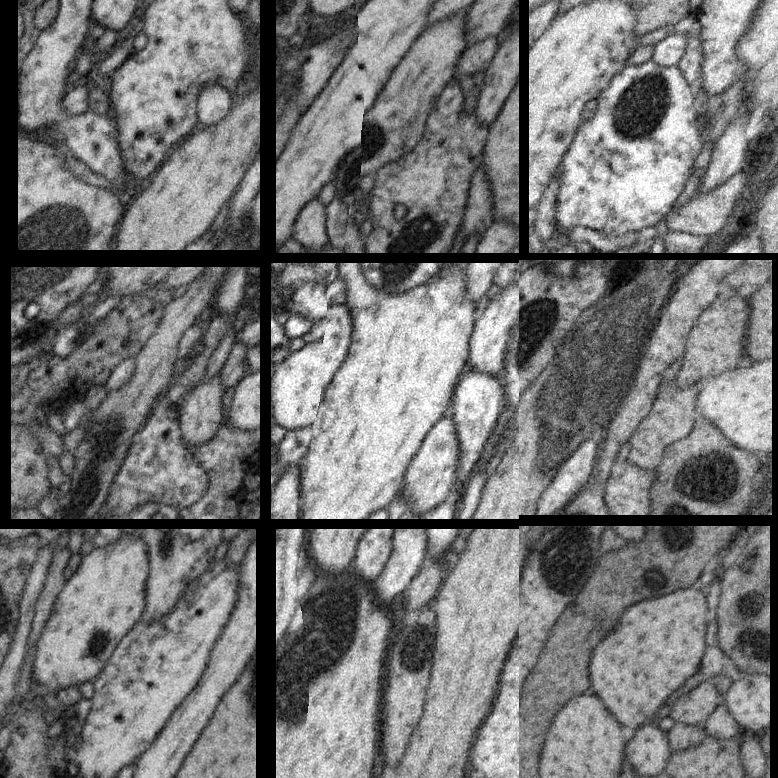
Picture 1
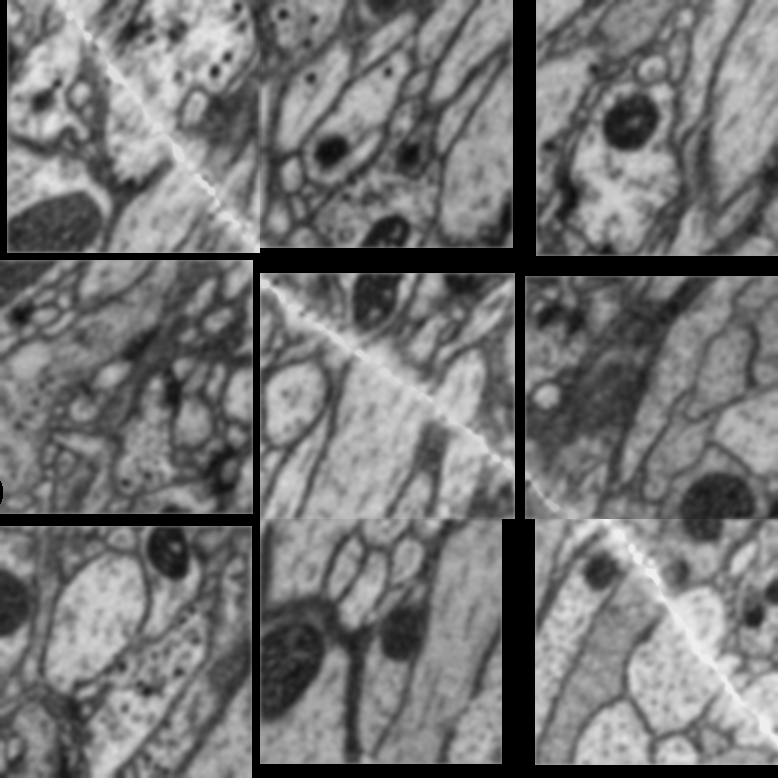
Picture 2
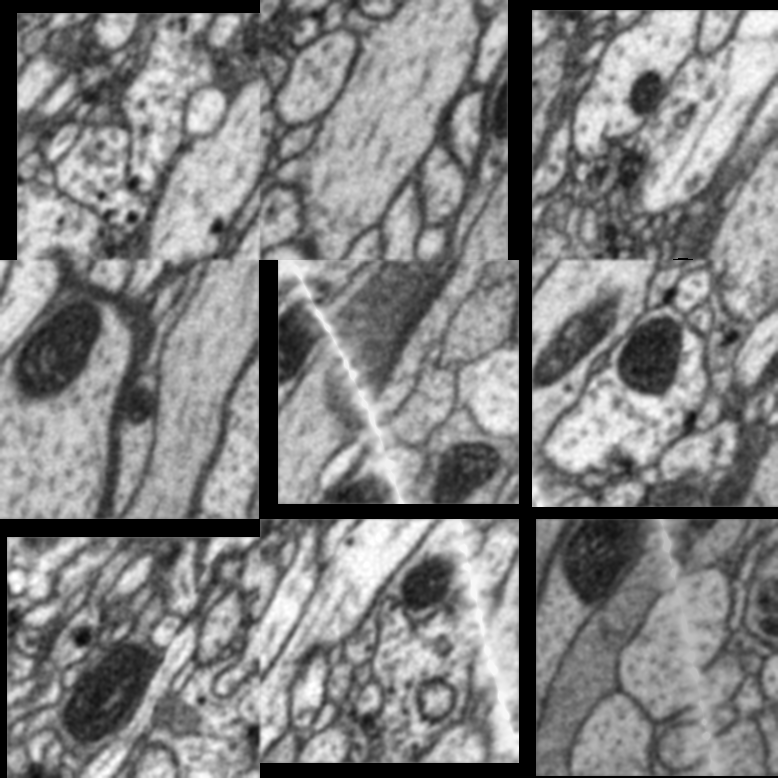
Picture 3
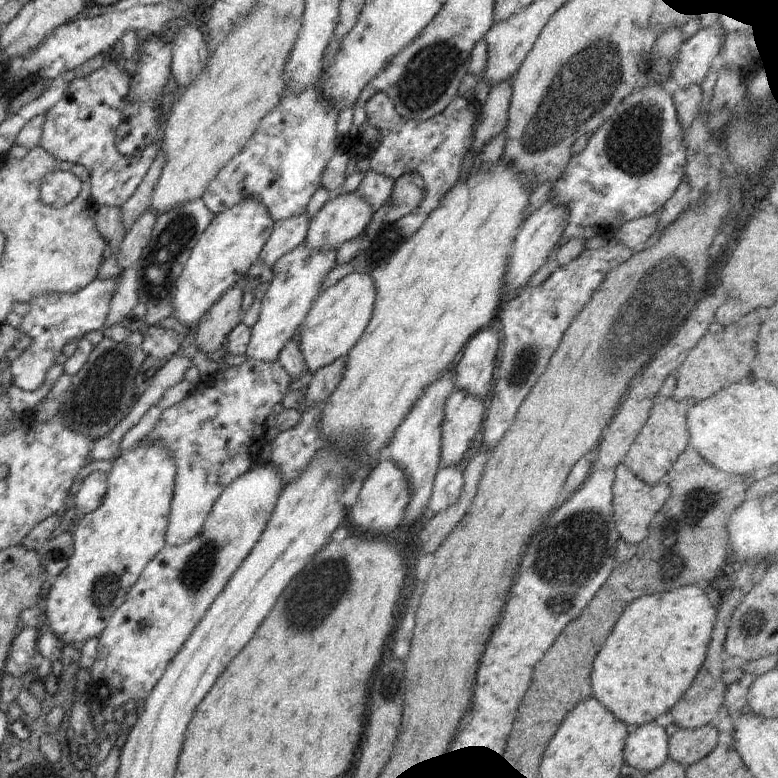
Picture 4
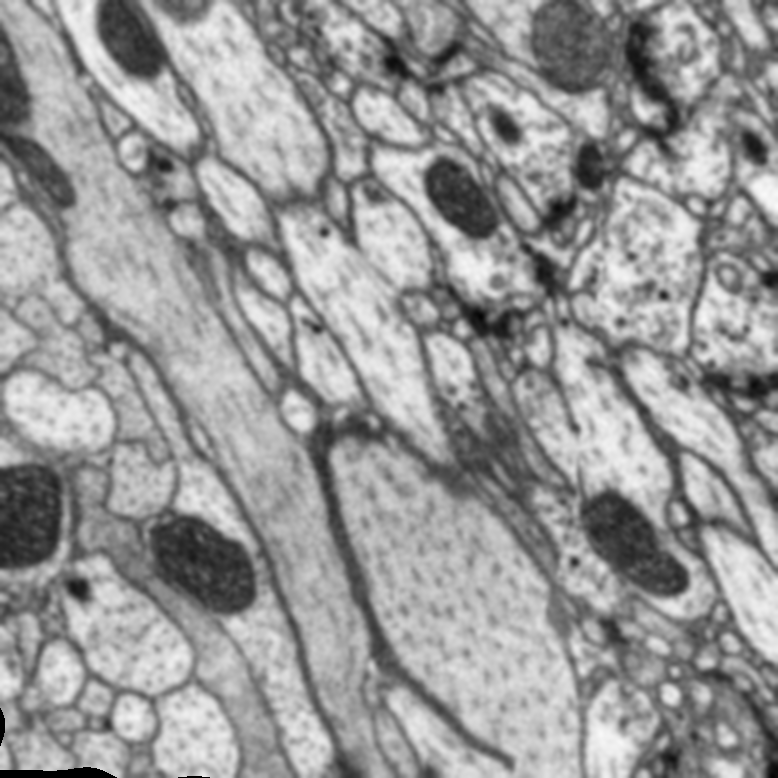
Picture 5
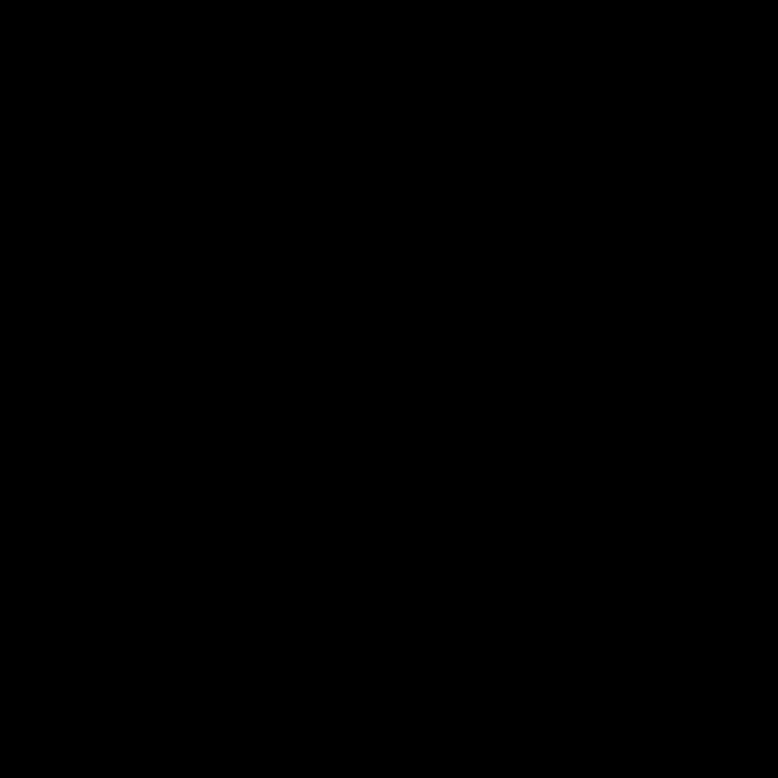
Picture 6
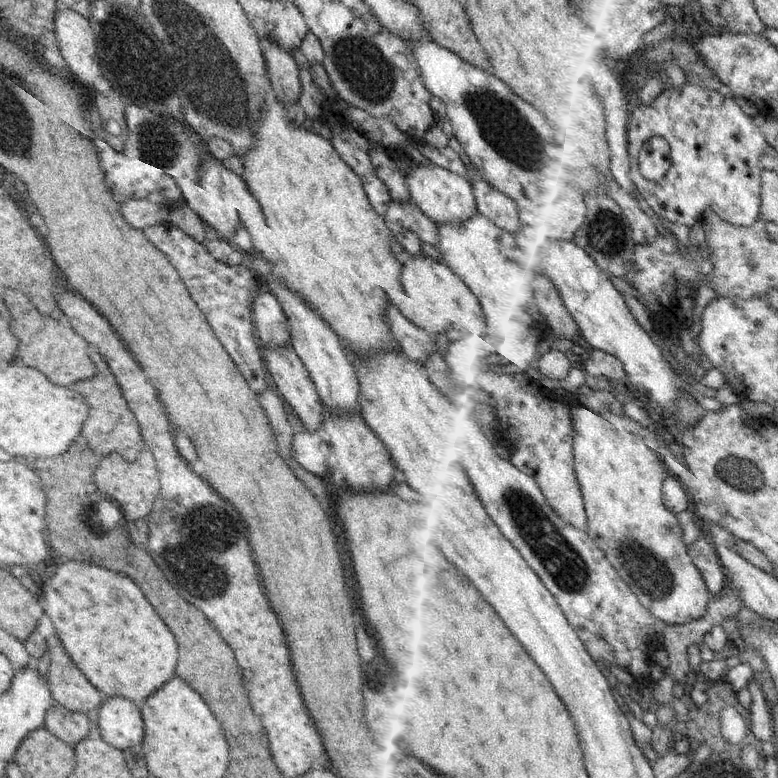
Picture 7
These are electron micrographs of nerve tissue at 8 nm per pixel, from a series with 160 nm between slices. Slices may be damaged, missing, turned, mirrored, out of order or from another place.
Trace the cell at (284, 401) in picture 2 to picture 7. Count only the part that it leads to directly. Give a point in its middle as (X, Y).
(443, 304)

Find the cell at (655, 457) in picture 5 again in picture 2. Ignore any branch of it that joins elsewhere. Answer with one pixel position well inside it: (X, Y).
(98, 615)

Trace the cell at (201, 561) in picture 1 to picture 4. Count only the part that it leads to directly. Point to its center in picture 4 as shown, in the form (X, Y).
(216, 435)

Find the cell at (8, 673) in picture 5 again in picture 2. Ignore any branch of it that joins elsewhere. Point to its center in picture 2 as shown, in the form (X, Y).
(771, 700)

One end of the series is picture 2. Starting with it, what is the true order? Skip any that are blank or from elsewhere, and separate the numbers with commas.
2, 1, 3, 4, 7, 5

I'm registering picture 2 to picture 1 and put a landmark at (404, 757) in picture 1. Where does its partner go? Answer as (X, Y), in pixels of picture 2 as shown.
(376, 755)

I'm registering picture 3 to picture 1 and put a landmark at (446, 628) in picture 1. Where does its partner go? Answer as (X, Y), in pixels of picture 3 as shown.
(177, 369)

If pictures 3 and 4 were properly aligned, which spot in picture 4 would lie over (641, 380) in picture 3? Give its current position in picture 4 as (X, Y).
(624, 154)

